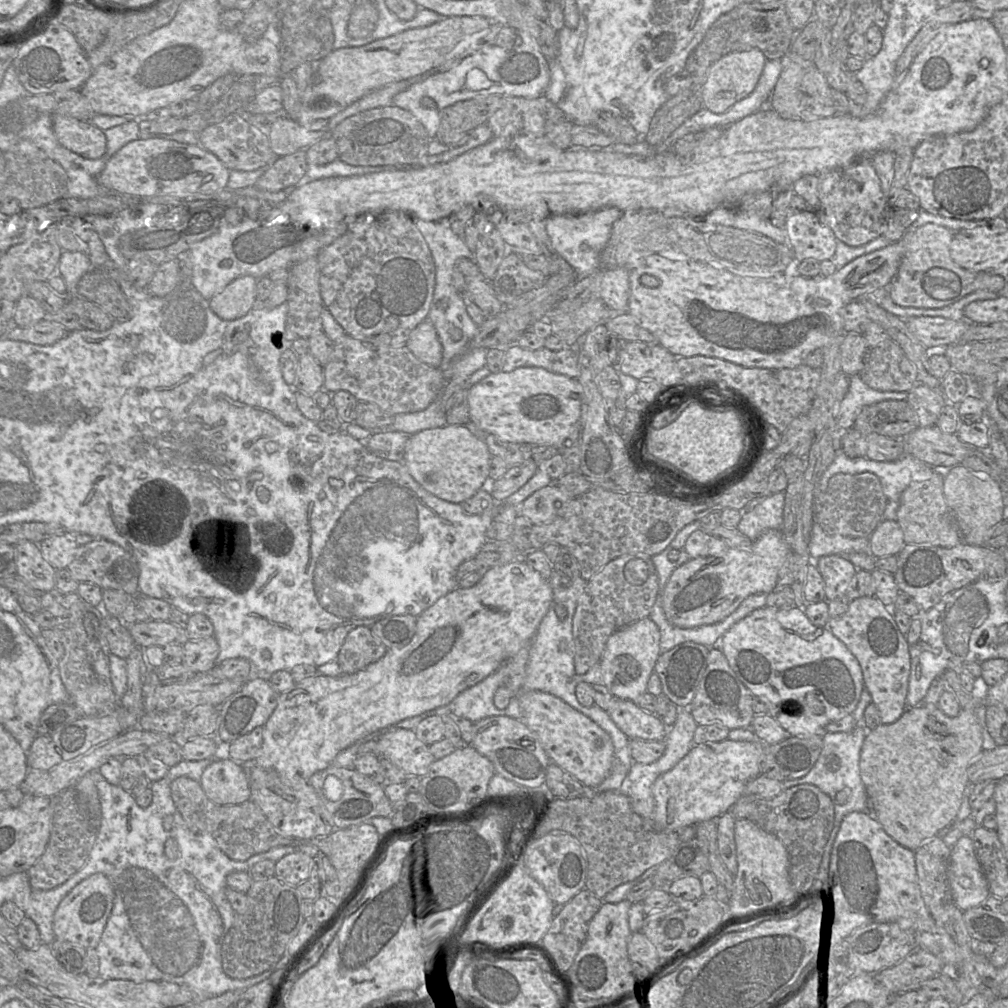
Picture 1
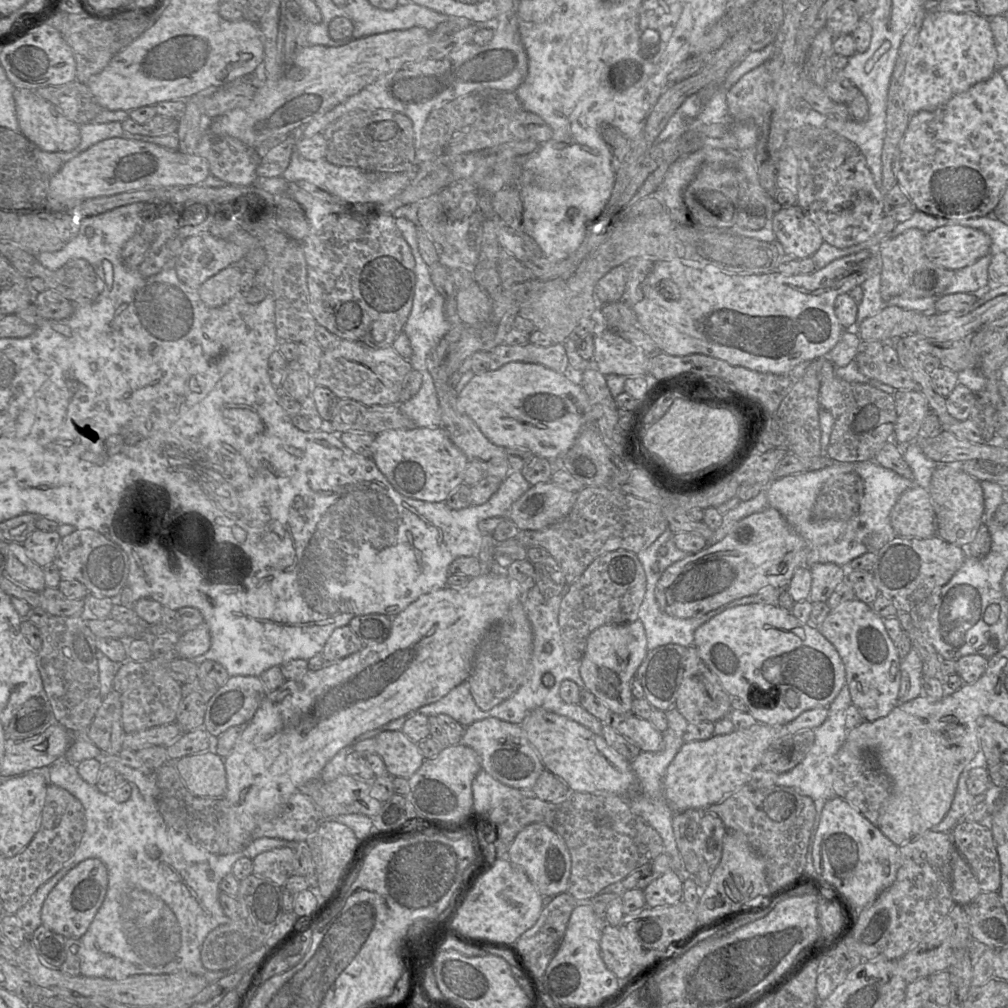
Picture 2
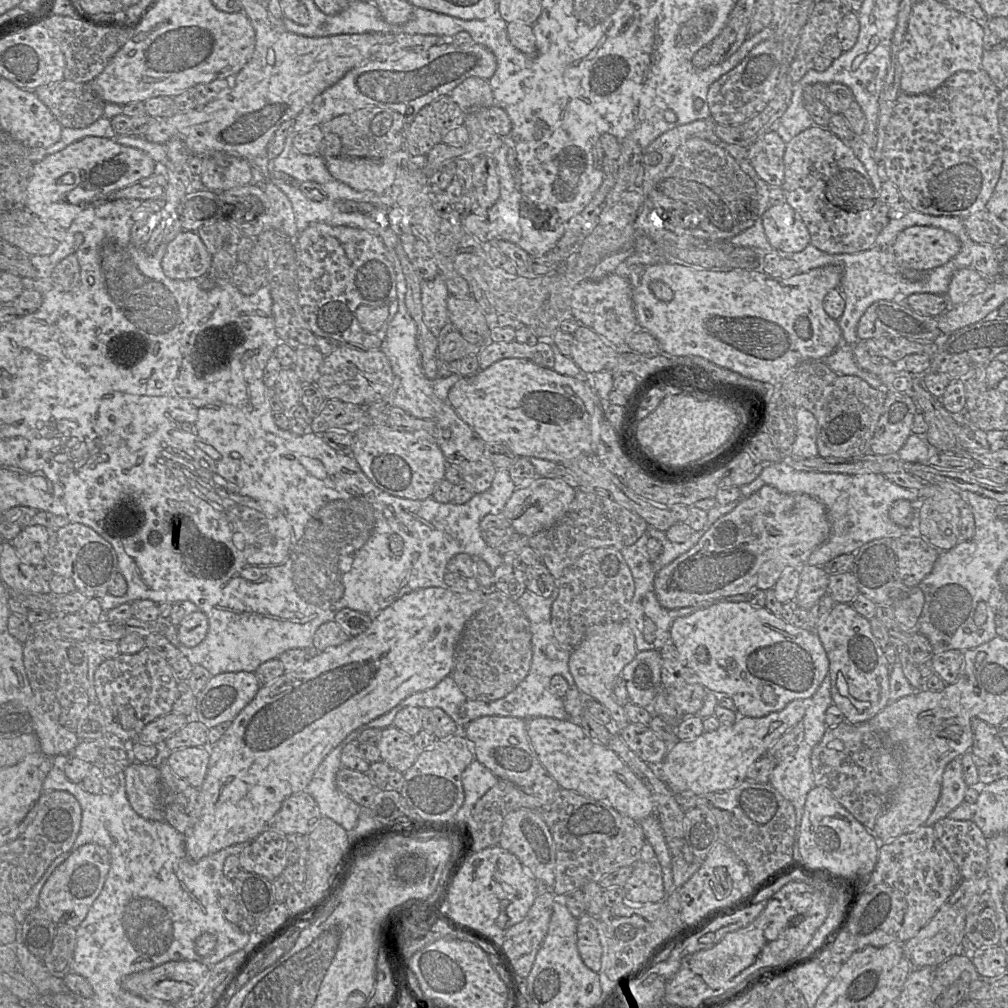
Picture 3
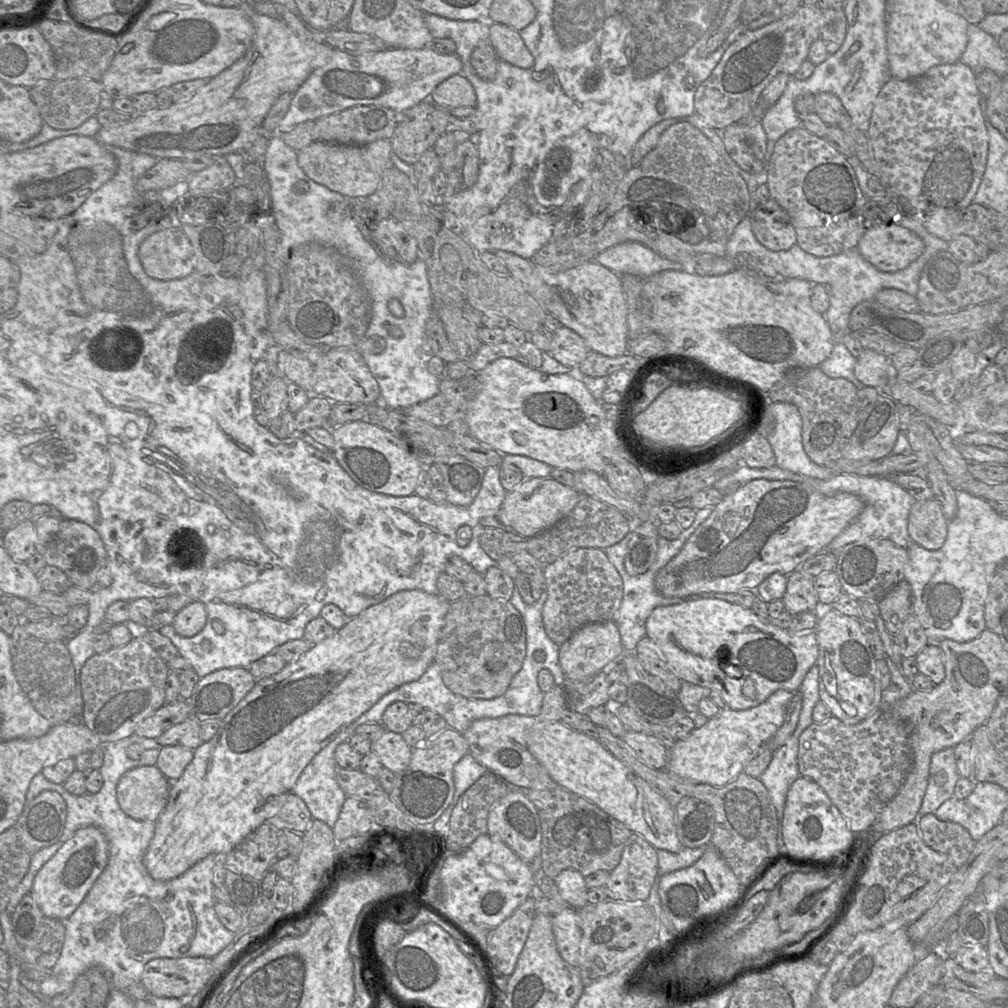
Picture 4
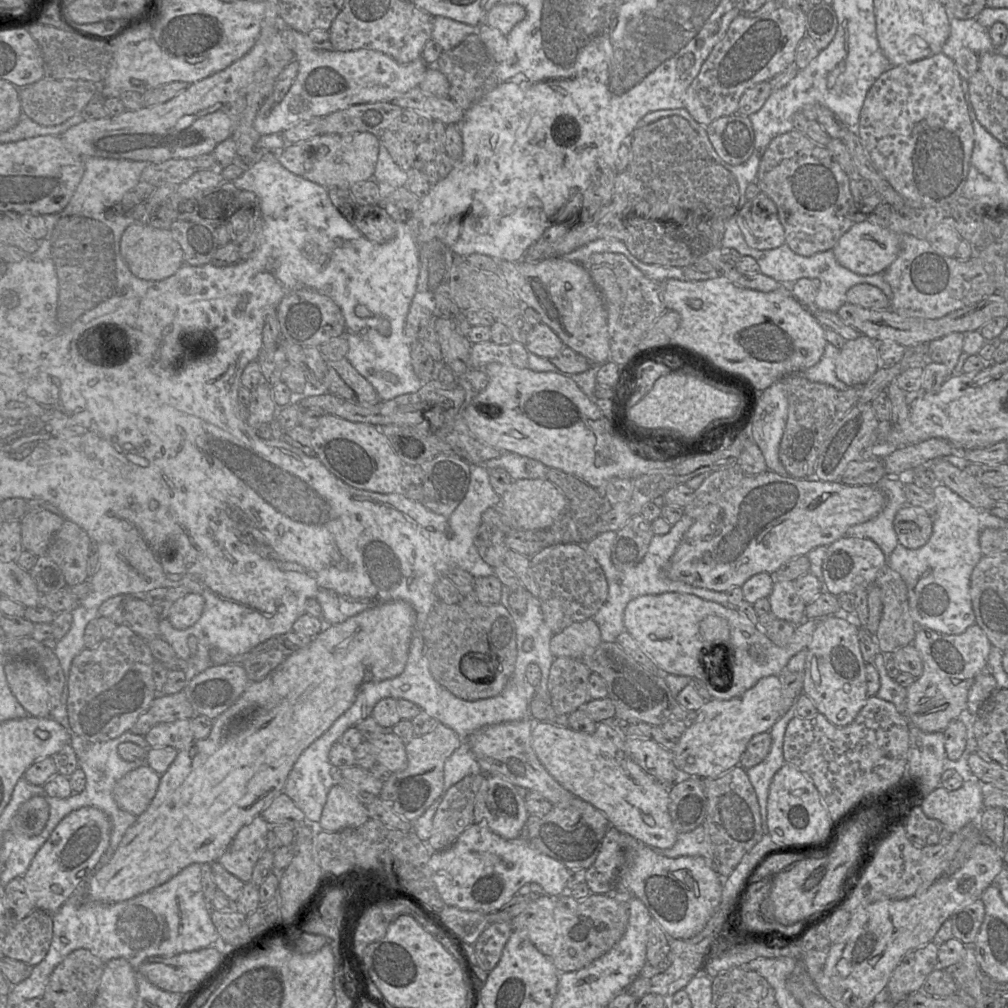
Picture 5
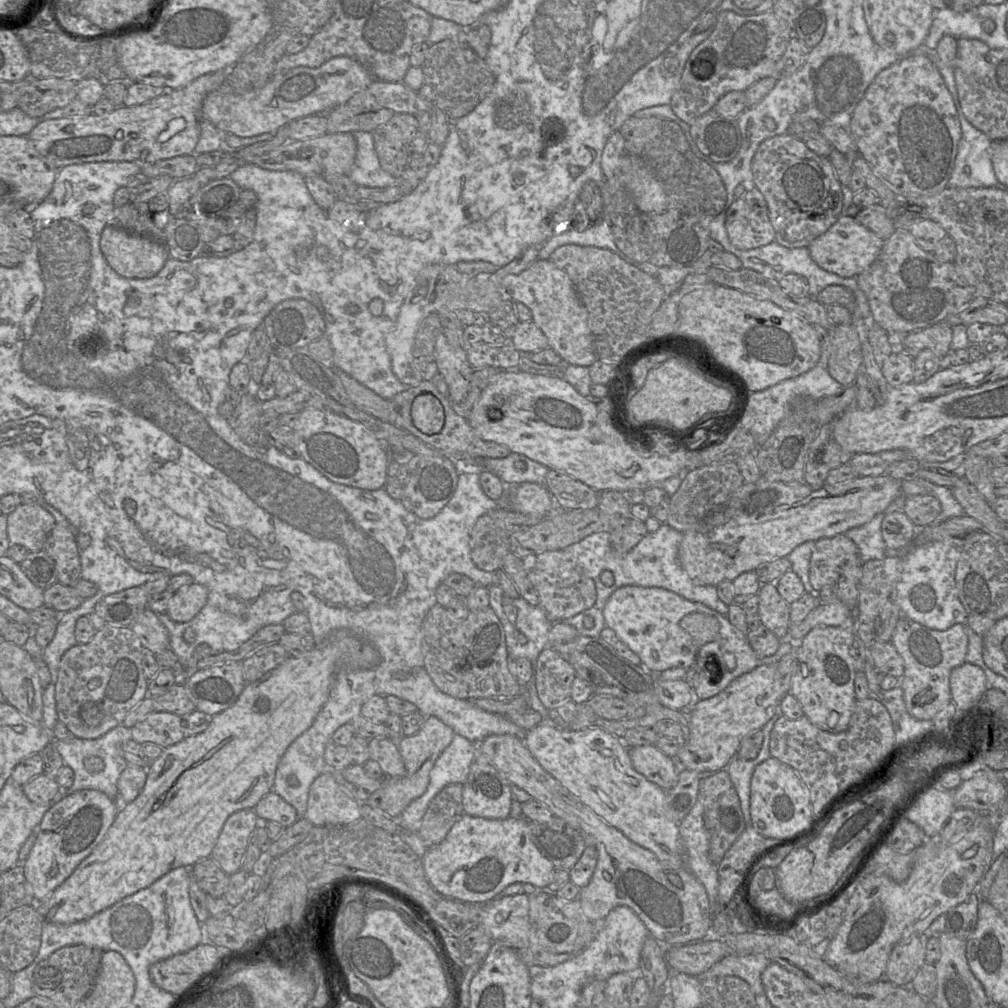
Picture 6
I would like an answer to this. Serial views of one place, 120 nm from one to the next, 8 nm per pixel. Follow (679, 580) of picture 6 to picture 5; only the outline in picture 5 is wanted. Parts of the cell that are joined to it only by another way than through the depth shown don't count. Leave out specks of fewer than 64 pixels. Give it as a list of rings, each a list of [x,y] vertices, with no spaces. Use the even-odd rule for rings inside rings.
[[[687,515],[671,526],[670,531],[664,535],[654,534],[650,542],[647,553],[640,563],[636,566],[618,570],[612,562],[611,551],[612,545],[616,538],[617,531],[608,531],[599,534],[592,540],[584,543],[586,551],[599,563],[602,567],[607,583],[608,583],[608,597],[599,611],[592,617],[597,623],[601,632],[601,638],[605,642],[615,642],[618,635],[625,631],[624,625],[624,611],[627,604],[643,595],[658,595],[667,592],[677,592],[682,594],[696,595],[704,600],[713,601],[721,604],[729,609],[736,609],[736,606],[729,602],[725,592],[713,591],[709,589],[691,586],[681,581],[674,581],[666,576],[666,566],[671,557],[679,546],[684,534],[694,523],[694,519]]]

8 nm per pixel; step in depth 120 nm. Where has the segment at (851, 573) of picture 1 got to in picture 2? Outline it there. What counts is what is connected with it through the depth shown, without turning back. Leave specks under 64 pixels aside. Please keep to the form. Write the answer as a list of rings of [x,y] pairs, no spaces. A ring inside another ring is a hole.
[[[817,563],[810,568],[812,583],[808,599],[811,603],[826,602],[845,579],[845,569],[834,563]]]

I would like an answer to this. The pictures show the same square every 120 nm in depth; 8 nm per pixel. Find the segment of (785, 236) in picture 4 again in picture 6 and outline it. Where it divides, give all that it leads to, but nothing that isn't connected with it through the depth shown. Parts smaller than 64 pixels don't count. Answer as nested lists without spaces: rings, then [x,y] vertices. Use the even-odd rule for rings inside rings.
[[[754,186],[728,206],[725,228],[731,244],[740,250],[775,242],[766,200]]]

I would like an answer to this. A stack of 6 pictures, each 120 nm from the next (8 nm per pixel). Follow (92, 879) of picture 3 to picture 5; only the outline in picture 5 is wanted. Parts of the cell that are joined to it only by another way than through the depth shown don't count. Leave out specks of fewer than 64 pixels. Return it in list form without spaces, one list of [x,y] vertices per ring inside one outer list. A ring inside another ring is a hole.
[[[82,807],[65,816],[36,853],[24,874],[27,890],[36,908],[55,914],[75,893],[82,891],[100,866],[110,844],[111,823],[94,807]]]

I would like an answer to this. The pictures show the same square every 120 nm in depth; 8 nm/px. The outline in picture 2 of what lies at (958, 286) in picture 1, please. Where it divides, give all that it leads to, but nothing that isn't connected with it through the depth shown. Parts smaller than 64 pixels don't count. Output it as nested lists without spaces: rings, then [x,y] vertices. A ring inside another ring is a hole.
[[[909,229],[906,232],[885,240],[877,247],[881,257],[881,292],[883,299],[894,296],[903,298],[939,297],[949,286],[954,276],[953,270],[948,270],[934,264],[923,250],[926,232],[919,229]]]

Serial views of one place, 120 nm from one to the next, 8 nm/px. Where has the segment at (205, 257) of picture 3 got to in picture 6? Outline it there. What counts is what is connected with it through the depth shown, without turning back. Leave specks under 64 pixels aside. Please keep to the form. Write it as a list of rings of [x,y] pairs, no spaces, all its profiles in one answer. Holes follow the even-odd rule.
[[[111,225],[101,233],[100,250],[117,274],[132,279],[156,276],[170,258],[165,243]]]

